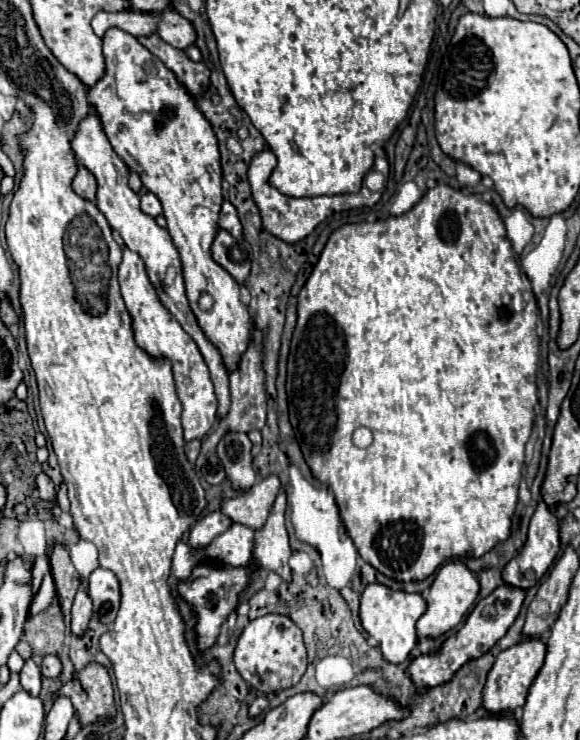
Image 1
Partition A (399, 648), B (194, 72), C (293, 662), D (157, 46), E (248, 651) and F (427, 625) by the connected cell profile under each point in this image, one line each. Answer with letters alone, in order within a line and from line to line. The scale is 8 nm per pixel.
A
B D
C E
F

